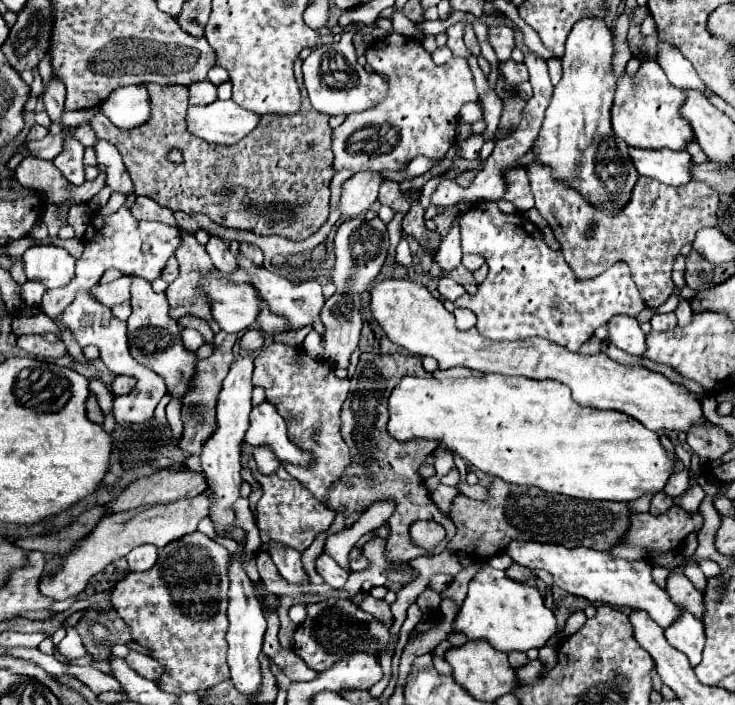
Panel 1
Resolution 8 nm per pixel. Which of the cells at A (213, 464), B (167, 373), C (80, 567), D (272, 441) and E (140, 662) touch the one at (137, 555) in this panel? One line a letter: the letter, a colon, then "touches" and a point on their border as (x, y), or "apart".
A: apart
B: apart
C: touches (140, 545)
D: apart
E: apart

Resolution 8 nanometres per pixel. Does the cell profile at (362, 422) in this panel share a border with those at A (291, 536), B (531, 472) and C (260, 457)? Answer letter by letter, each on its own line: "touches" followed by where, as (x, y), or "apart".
A: touches (330, 508)
B: touches (389, 414)
C: apart

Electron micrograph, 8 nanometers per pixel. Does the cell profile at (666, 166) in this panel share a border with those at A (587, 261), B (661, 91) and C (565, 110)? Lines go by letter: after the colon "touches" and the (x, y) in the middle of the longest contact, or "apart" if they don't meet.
A: touches (664, 183)
B: touches (658, 149)
C: touches (633, 162)

